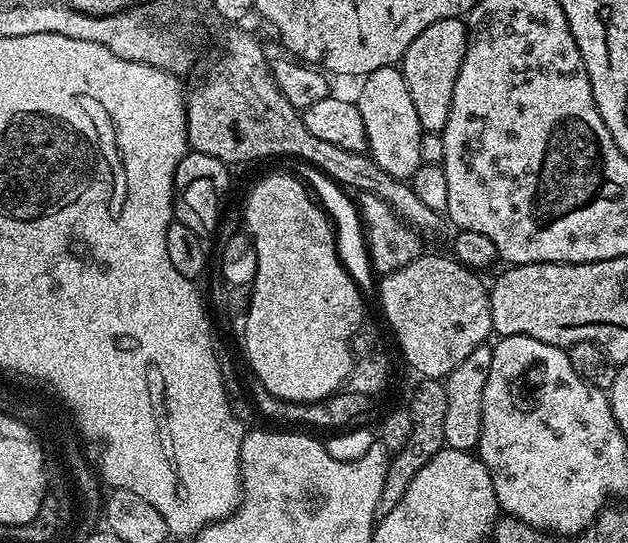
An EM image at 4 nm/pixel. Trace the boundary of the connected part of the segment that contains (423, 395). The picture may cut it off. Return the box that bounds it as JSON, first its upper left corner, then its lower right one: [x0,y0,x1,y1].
[375,378,446,519]

